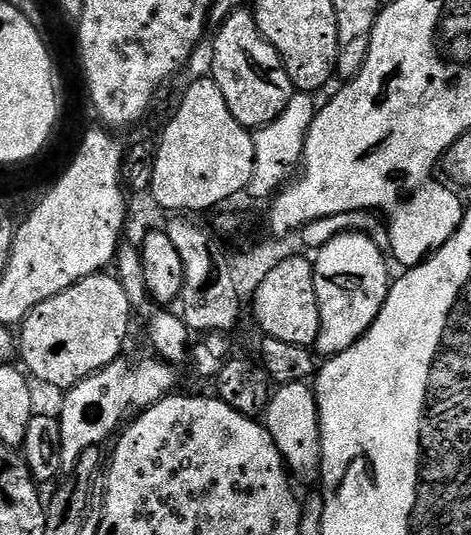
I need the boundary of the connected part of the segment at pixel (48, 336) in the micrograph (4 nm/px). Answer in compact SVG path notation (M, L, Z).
M115 273L91 274L66 288L66 292L50 296L50 300L38 304L24 317L18 327L18 358L37 383L45 382L67 392L125 353L124 341L132 318L130 296L126 296L126 288L122 288Z

